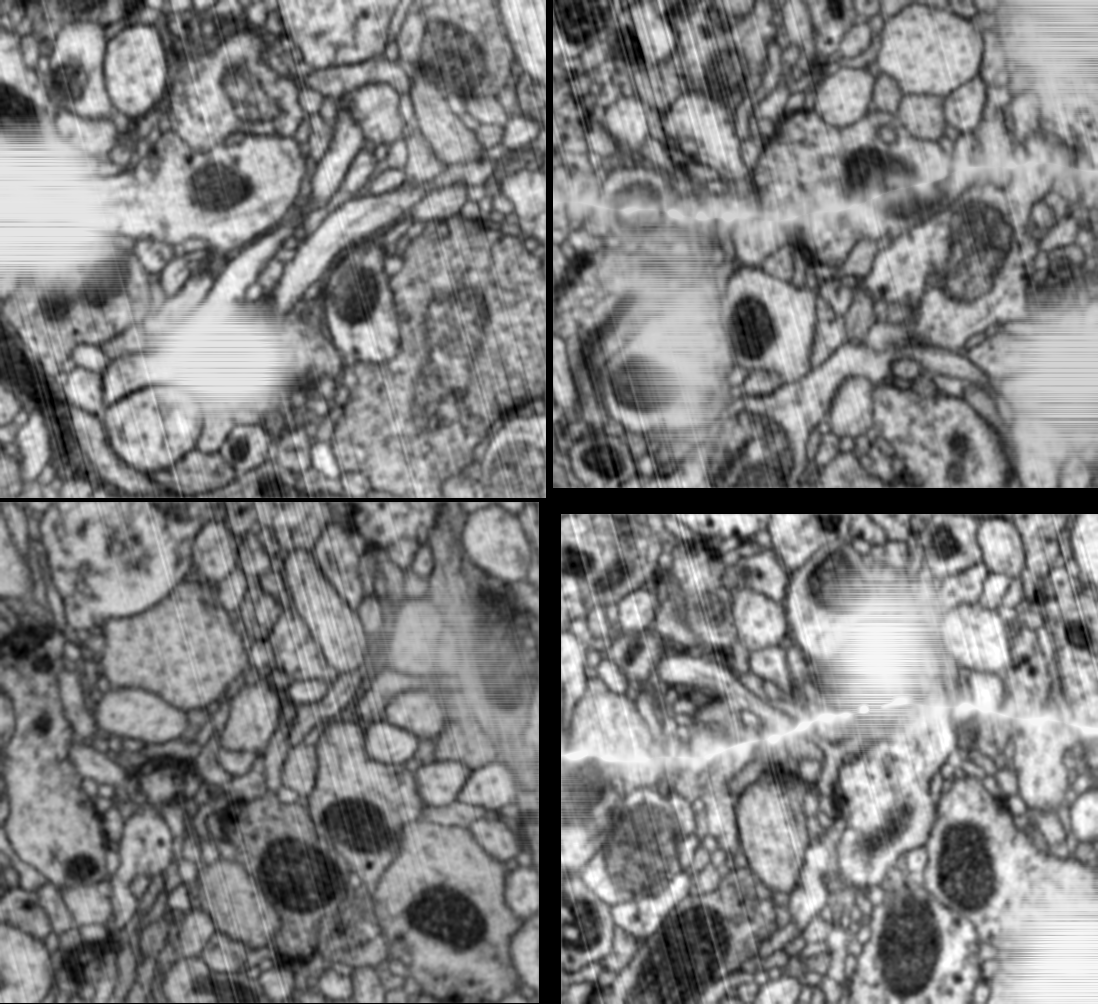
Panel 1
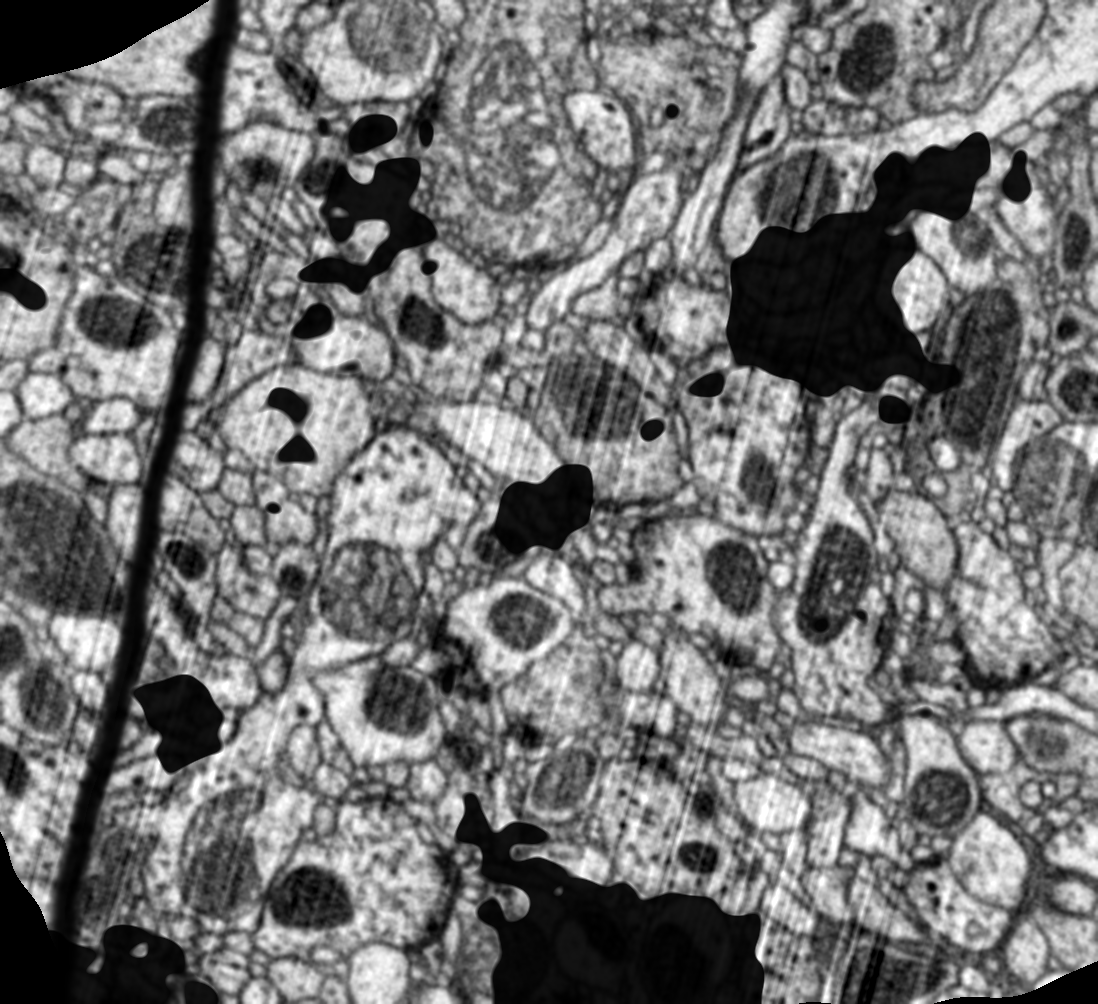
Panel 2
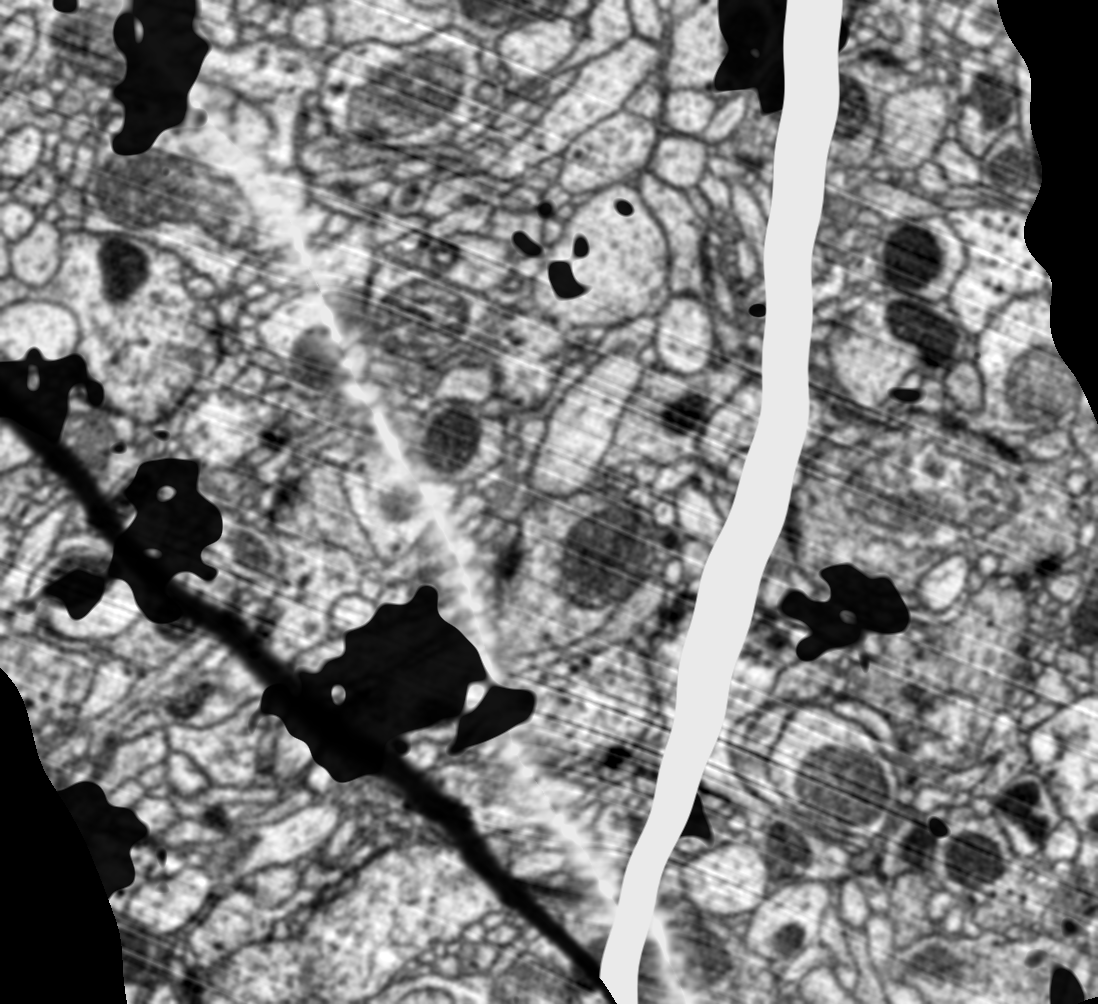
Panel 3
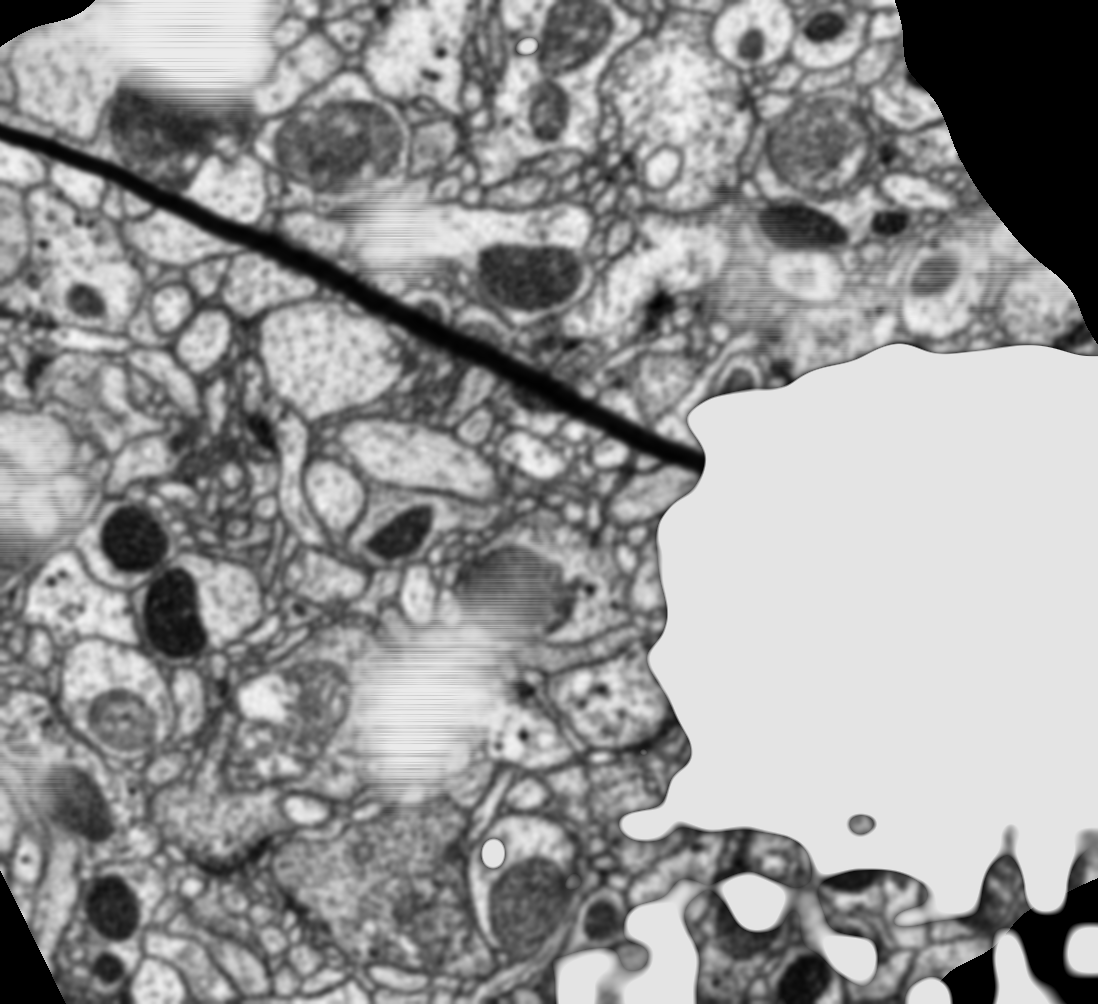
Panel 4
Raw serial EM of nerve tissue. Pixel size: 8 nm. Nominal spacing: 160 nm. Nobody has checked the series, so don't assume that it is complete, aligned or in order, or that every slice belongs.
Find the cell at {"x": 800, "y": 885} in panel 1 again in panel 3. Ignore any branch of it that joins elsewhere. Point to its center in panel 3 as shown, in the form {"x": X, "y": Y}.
{"x": 534, "y": 864}

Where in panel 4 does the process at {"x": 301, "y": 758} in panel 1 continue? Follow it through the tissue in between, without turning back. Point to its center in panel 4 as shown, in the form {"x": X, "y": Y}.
{"x": 171, "y": 307}

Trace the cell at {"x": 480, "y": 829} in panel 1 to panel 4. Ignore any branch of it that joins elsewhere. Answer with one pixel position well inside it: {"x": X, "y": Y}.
{"x": 9, "y": 158}

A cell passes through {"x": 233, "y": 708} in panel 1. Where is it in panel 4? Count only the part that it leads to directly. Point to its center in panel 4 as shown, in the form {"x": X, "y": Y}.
{"x": 202, "y": 343}

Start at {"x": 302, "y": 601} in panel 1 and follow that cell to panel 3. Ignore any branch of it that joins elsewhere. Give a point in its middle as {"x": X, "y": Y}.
{"x": 602, "y": 85}

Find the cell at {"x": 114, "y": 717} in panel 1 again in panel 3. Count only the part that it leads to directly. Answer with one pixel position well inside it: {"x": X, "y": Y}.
{"x": 684, "y": 339}

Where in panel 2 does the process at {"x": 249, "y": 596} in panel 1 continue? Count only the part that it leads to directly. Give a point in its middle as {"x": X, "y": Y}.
{"x": 234, "y": 486}

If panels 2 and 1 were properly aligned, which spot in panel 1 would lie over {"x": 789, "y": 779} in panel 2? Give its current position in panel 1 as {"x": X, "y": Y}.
{"x": 966, "y": 672}

